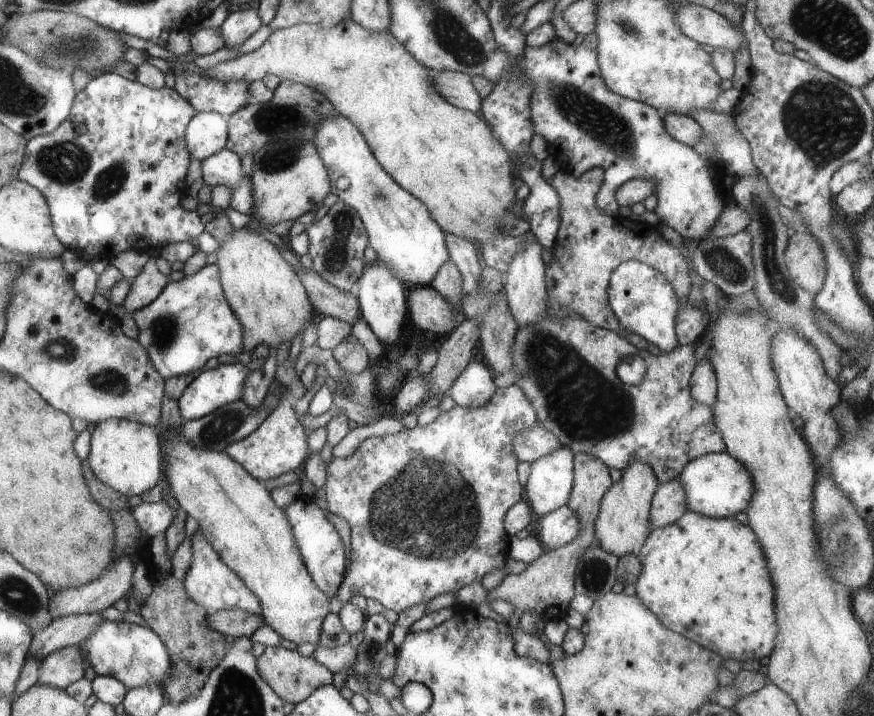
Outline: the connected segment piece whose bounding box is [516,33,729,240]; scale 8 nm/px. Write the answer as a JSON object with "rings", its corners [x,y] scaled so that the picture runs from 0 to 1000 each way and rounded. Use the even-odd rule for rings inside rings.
{"rings":[[[682,47],[669,50],[661,64],[648,61],[638,52],[618,67],[602,63],[590,101],[600,101],[611,117],[606,137],[611,189],[625,193],[627,214],[638,225],[642,239],[657,249],[683,239],[688,260],[681,285],[689,299],[705,302],[705,291],[709,291],[705,279],[707,263],[721,250],[737,249],[751,260],[753,288],[747,296],[753,303],[752,317],[769,318],[783,334],[812,331],[834,285],[832,274],[818,261],[805,218],[794,205],[769,194],[753,155],[707,134],[692,120],[684,89]]]}

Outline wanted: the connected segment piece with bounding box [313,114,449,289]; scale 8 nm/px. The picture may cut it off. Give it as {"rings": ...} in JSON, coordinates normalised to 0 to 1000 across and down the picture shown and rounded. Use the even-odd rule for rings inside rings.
{"rings":[[[384,159],[378,165],[371,165],[359,179],[359,204],[368,221],[368,226],[375,235],[375,246],[380,257],[380,271],[389,282],[405,291],[415,311],[421,330],[423,346],[427,346],[432,362],[442,369],[451,385],[458,385],[460,394],[468,402],[491,399],[501,383],[501,377],[510,369],[514,360],[510,342],[510,325],[494,306],[492,296],[478,277],[470,274],[461,265],[437,235],[426,216],[419,196],[410,183],[410,179],[394,162]]]}

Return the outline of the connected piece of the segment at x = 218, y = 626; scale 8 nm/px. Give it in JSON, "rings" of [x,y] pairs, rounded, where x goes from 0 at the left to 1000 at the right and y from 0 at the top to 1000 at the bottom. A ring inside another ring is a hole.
{"rings":[[[272,849],[245,853],[239,860],[239,872],[262,894],[288,891],[296,877],[305,873],[300,860]]]}

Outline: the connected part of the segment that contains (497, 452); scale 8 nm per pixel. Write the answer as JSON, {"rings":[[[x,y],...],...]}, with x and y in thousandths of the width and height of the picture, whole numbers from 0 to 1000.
{"rings":[[[593,539],[582,542],[569,542],[565,553],[547,570],[527,570],[521,567],[514,575],[505,575],[503,581],[493,592],[487,595],[476,595],[474,599],[462,599],[455,606],[437,609],[437,612],[421,612],[416,615],[407,631],[398,640],[382,640],[373,654],[373,709],[378,716],[394,723],[403,742],[403,768],[400,768],[400,791],[392,809],[386,832],[394,842],[398,842],[403,830],[411,830],[418,837],[435,841],[442,852],[458,856],[476,846],[476,844],[487,844],[493,837],[508,828],[522,828],[527,821],[550,813],[555,802],[573,796],[579,791],[582,779],[584,750],[577,736],[579,715],[600,698],[600,684],[593,670],[592,652],[593,640],[586,631],[586,612],[600,601],[617,592],[613,573],[608,567],[604,556],[600,553]]]}

